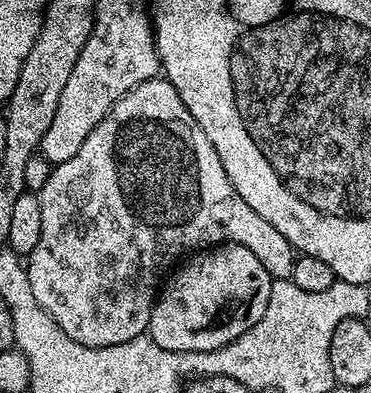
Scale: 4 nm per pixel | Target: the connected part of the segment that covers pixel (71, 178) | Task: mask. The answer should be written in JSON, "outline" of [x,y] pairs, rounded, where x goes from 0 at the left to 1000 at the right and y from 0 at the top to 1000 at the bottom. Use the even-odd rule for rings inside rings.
{"outline":[[[442,193],[388,204],[337,239],[237,336],[237,356],[205,397],[143,425],[100,499],[119,562],[108,611],[67,669],[75,723],[108,784],[132,794],[194,865],[229,880],[310,880],[385,858],[442,700],[504,641],[633,616],[690,641],[730,710],[779,707],[792,679],[792,628],[712,550],[658,519],[647,489],[625,478],[571,356]]]}

